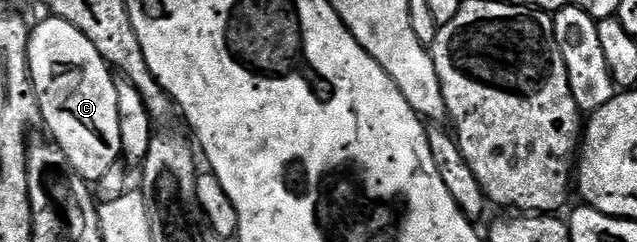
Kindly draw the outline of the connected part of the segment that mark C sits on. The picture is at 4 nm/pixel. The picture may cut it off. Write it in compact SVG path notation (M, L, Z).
M46 16L46 19L30 31L28 46L30 83L34 85L34 95L38 97L38 113L41 121L46 121L50 129L49 137L57 142L59 148L68 156L72 168L85 182L91 184L100 180L108 168L119 165L122 158L120 148L120 116L116 113L116 84L111 67L96 52L96 44L80 32L68 20Z

